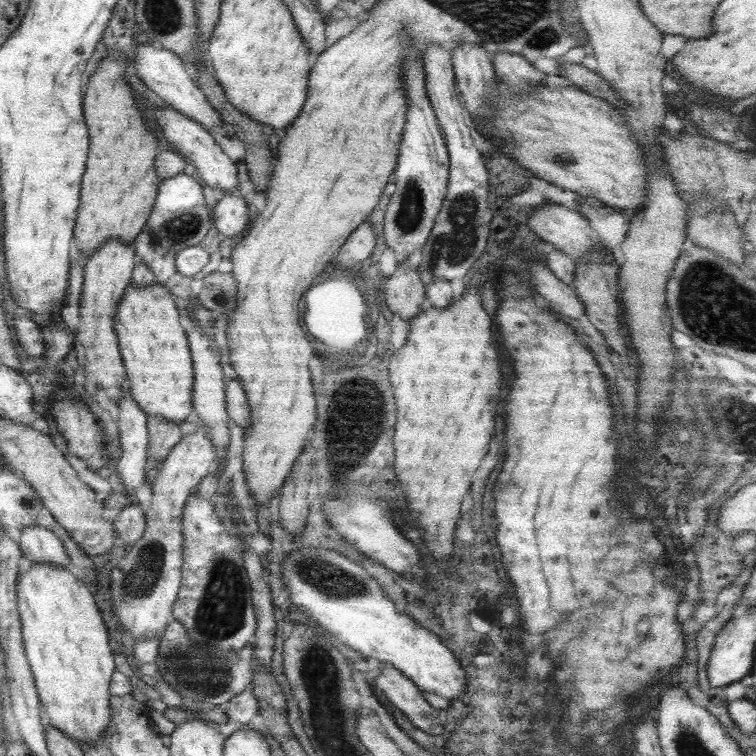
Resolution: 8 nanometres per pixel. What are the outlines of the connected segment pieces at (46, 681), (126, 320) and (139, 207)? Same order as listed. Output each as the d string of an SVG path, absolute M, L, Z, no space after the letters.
M35 523L21 527L18 535L18 548L20 549L22 556L30 561L30 564L25 572L17 575L15 587L16 607L18 617L20 618L20 635L22 636L23 652L27 664L30 666L32 679L34 680L34 687L40 702L41 720L45 725L51 725L54 729L60 730L59 734L65 734L67 738L73 739L73 742L77 742L77 746L80 746L81 748L83 748L83 744L87 744L87 746L95 746L95 744L99 742L99 739L101 739L103 729L109 720L108 700L110 694L108 693L108 686L111 673L114 671L113 655L111 655L113 651L111 651L111 648L109 648L109 644L107 643L107 627L103 625L103 620L99 615L99 609L97 609L97 606L93 601L93 593L89 592L89 587L85 586L85 582L82 579L75 578L74 575L65 569L68 562L62 540L59 539L51 529L41 527Z
M155 282L149 287L127 286L117 303L113 332L117 338L131 399L146 416L157 416L169 422L180 423L192 413L192 362L186 332L179 325L179 314L170 296L170 290Z
M114 52L101 60L95 74L92 73L89 77L85 94L82 96L82 117L88 132L88 153L84 173L79 181L79 200L72 236L78 250L89 256L110 238L129 243L135 240L144 229L160 181L153 168L157 139L151 128L143 125L145 118L137 111L130 84L124 79L124 66L127 64L125 58L129 57L127 54Z

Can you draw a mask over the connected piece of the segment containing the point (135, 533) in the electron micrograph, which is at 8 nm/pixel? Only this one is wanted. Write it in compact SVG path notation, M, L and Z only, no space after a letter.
M137 502L122 506L118 515L113 516L112 525L119 543L125 548L131 546L142 536L145 517Z

